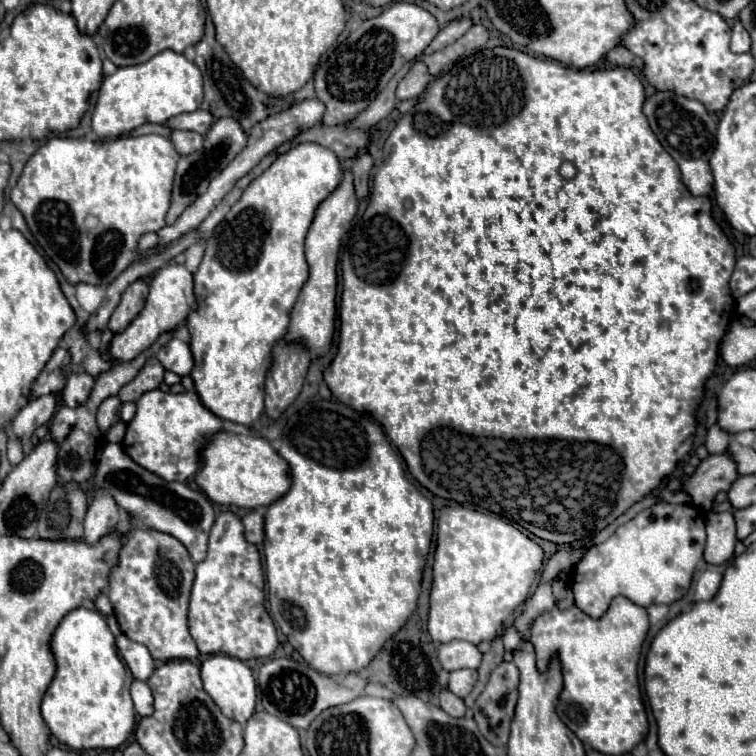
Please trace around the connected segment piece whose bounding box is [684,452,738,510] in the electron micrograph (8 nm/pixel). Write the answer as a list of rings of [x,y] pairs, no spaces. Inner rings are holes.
[[[730,452],[708,456],[694,472],[694,476],[684,484],[684,492],[688,492],[698,508],[712,508],[714,496],[720,490],[728,490],[738,478],[738,470],[734,460],[730,460]]]

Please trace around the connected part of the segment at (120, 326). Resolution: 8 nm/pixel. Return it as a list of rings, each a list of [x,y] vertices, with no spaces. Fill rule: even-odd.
[[[138,280],[134,284],[130,284],[118,304],[118,308],[114,310],[114,314],[110,316],[110,322],[108,322],[108,328],[118,334],[118,332],[124,332],[126,326],[138,316],[138,312],[144,308],[144,302],[146,302],[146,296],[148,296],[148,284],[144,280]]]

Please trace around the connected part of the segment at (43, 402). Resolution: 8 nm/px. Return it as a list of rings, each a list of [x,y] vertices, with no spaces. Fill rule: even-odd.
[[[46,394],[46,396],[38,396],[38,398],[30,400],[16,414],[16,418],[12,422],[12,430],[22,440],[24,454],[30,454],[34,448],[30,442],[32,432],[42,424],[48,424],[48,420],[52,418],[54,412],[56,412],[56,394]]]

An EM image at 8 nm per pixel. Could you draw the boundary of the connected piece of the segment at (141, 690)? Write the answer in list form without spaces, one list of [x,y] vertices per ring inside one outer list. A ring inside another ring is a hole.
[[[134,680],[130,692],[132,692],[132,700],[134,700],[134,708],[136,708],[138,716],[142,716],[142,718],[150,716],[154,712],[154,698],[152,698],[148,684]]]

